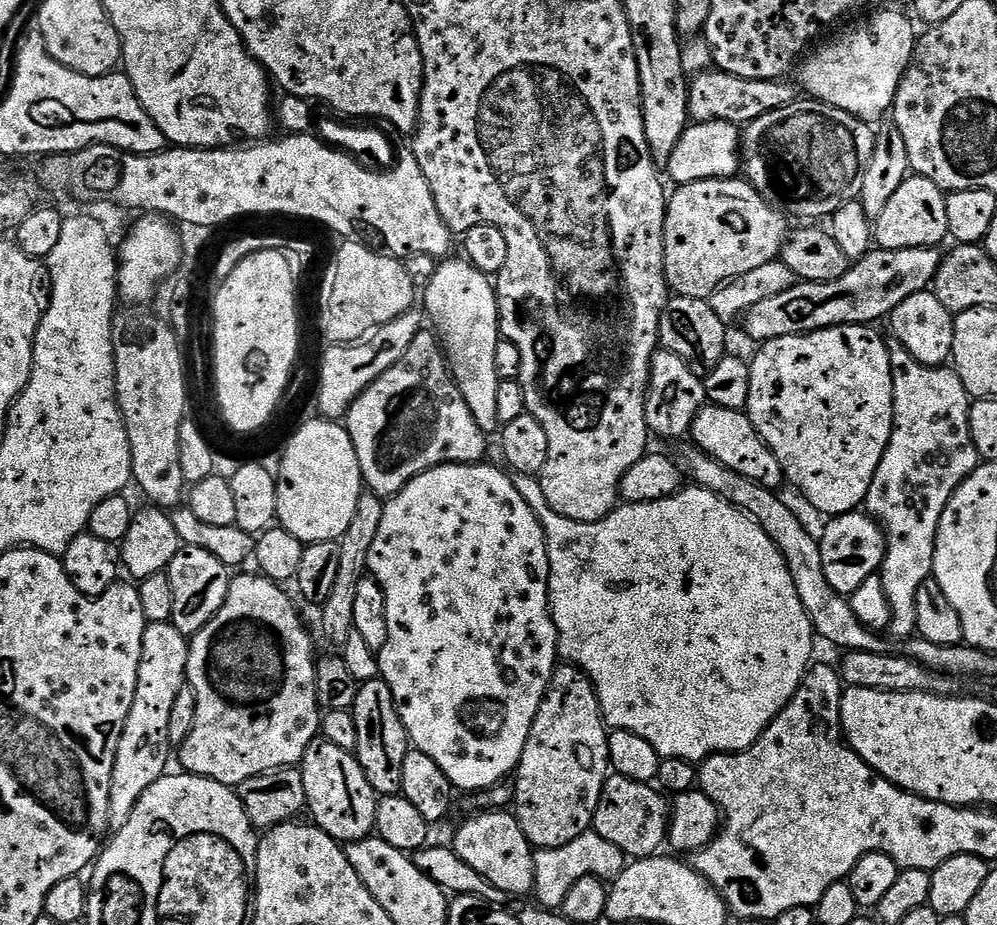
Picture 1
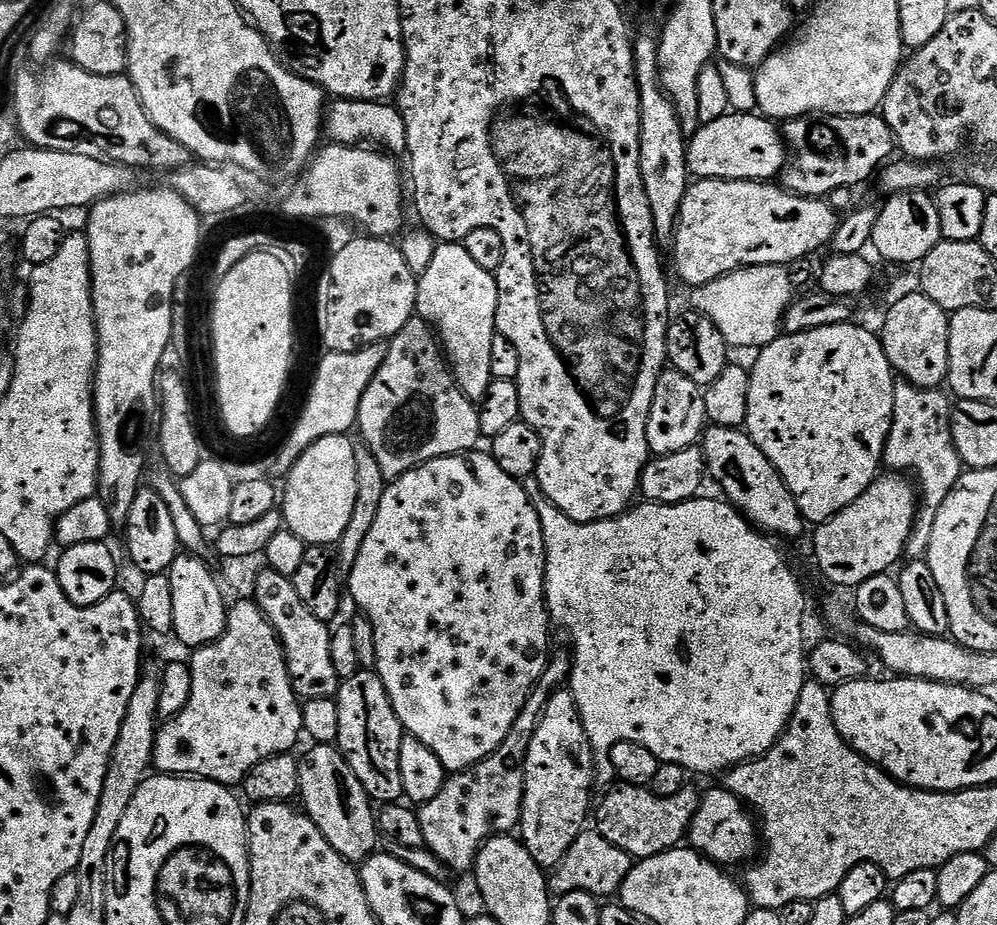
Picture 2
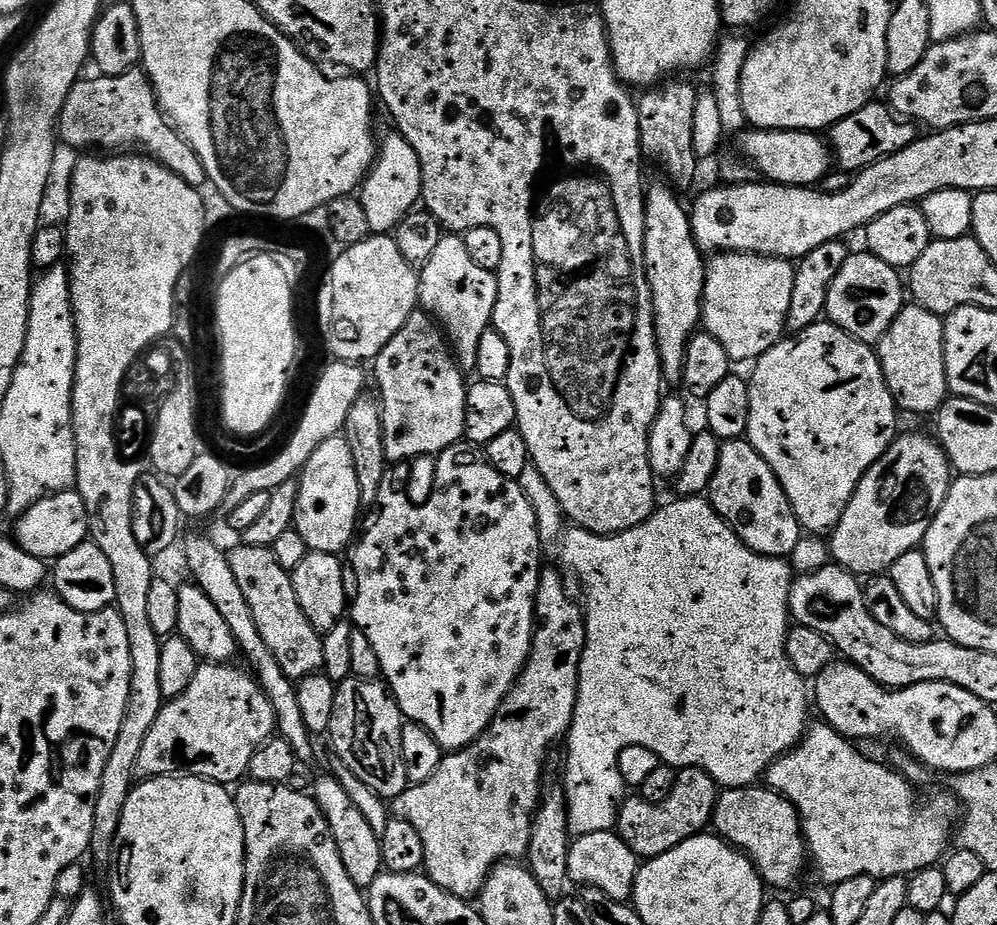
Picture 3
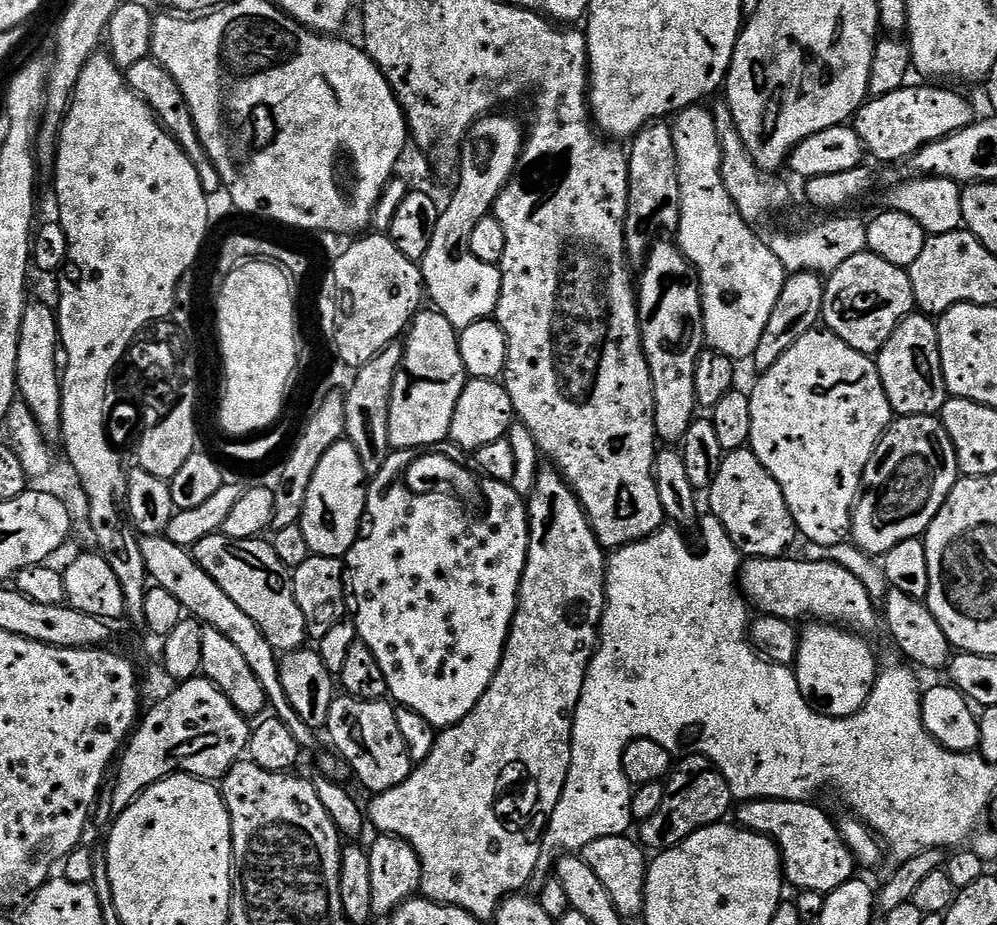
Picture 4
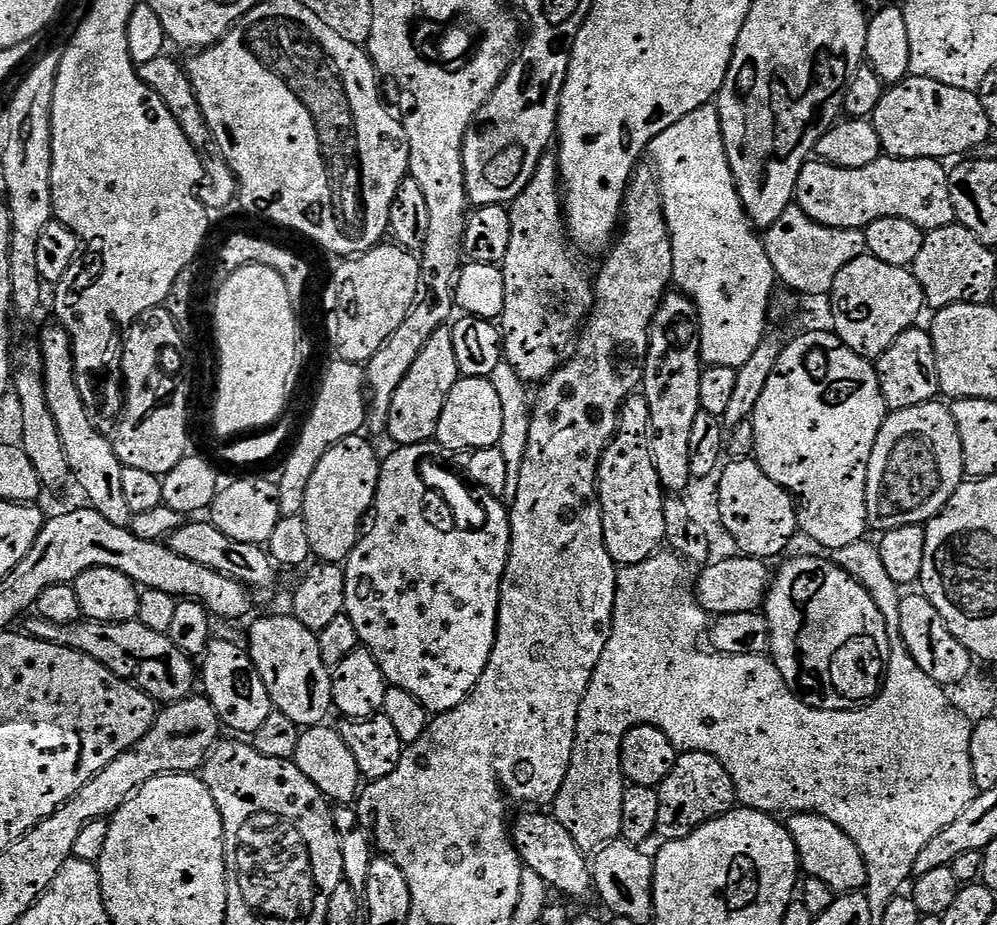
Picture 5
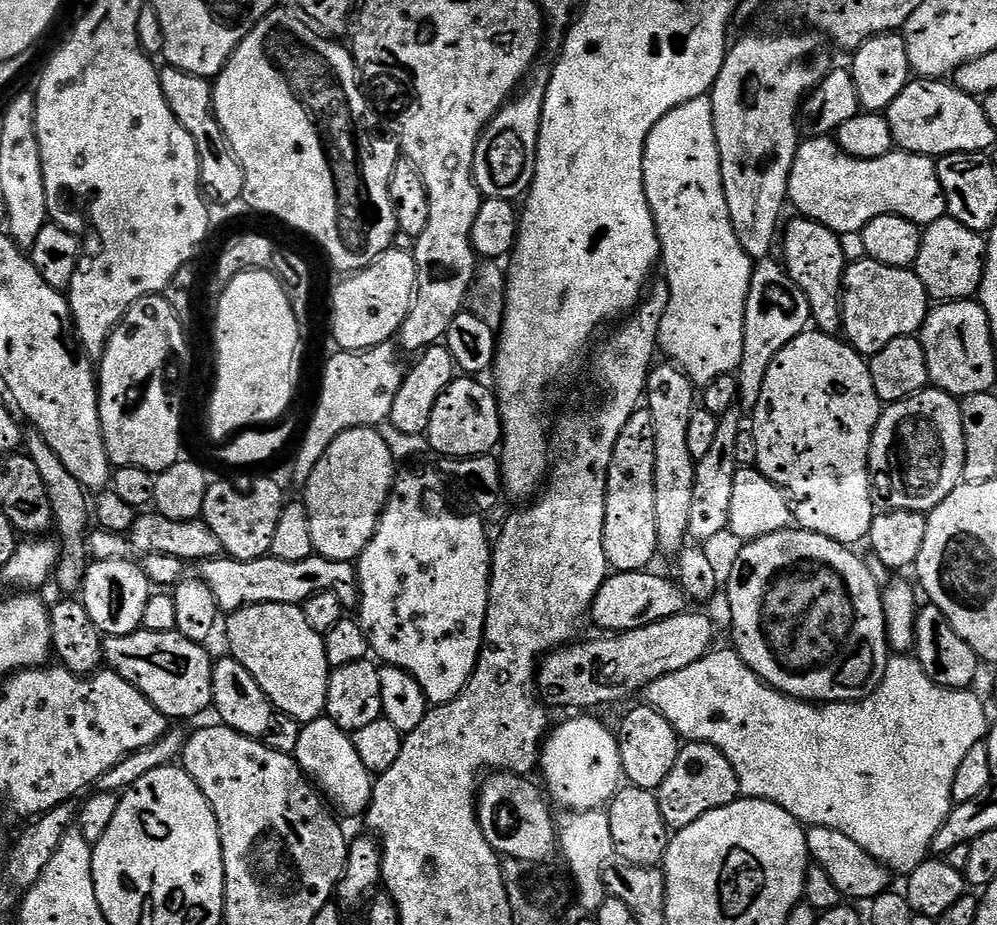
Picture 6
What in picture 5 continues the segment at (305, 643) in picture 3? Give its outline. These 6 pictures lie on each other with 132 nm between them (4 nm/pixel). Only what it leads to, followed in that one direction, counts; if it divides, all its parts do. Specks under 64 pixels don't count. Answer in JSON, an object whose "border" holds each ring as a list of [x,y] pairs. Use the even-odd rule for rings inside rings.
{"border":[[[196,518],[193,522],[185,522],[178,530],[174,530],[166,541],[174,554],[182,554],[182,558],[190,558],[190,562],[202,562],[202,566],[210,566],[248,585],[249,589],[272,588],[276,584],[277,565],[261,545],[250,542],[234,542],[234,538],[226,538],[222,530],[218,530],[204,518]]]}

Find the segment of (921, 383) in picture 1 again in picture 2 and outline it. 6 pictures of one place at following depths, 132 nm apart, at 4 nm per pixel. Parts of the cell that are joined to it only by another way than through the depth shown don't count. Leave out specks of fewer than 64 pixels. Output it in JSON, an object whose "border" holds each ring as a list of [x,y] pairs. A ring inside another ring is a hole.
{"border":[[[900,382],[894,390],[894,414],[884,447],[883,463],[887,467],[889,464],[893,473],[911,477],[922,501],[916,513],[916,524],[904,547],[904,556],[909,561],[927,557],[930,534],[934,534],[934,518],[938,518],[942,502],[946,502],[950,490],[954,490],[966,468],[960,461],[958,446],[954,446],[953,407],[949,393],[940,388],[919,388],[907,382]]]}

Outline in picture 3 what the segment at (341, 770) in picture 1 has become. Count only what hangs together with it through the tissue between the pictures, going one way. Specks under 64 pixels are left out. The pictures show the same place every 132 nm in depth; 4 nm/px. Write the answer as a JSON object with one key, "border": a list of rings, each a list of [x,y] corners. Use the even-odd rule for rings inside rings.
{"border":[[[326,774],[316,780],[316,785],[310,788],[311,795],[324,812],[326,822],[330,826],[330,834],[338,846],[338,854],[342,858],[342,866],[346,866],[346,874],[350,874],[350,882],[362,890],[372,887],[372,884],[385,871],[382,850],[380,849],[380,832],[368,821],[360,804],[355,804],[346,790],[342,788],[335,776]]]}

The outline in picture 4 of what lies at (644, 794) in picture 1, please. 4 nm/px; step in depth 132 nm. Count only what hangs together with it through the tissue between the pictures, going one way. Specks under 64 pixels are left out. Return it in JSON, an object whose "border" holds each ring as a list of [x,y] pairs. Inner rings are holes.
{"border":[[[688,754],[681,760],[684,761],[682,761],[681,764],[679,761],[679,763],[675,765],[674,771],[667,777],[662,806],[658,806],[658,810],[650,819],[643,821],[643,823],[639,825],[639,843],[643,845],[645,849],[651,850],[651,848],[653,848],[653,853],[656,854],[665,852],[667,848],[678,846],[686,838],[690,838],[690,834],[694,834],[706,826],[721,823],[721,821],[727,817],[724,815],[727,814],[728,807],[734,804],[734,797],[730,786],[726,782],[726,778],[705,756]]]}

